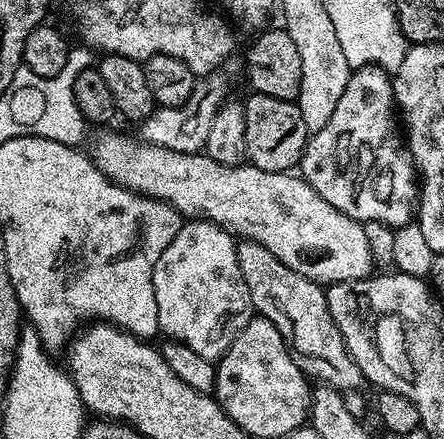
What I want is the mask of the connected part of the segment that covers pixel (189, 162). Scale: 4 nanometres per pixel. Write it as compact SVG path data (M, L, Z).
M108 130L97 131L100 133L92 140L90 155L106 179L129 188L131 192L139 192L141 196L168 201L181 217L203 218L219 228L225 228L233 237L258 242L266 246L278 262L321 286L347 284L349 280L362 280L373 275L374 261L363 223L330 206L330 202L326 202L318 190L311 188L303 176L292 172L258 170L247 162L219 164L207 154L175 152L157 144L146 144L135 135L123 136L120 132L104 131Z

